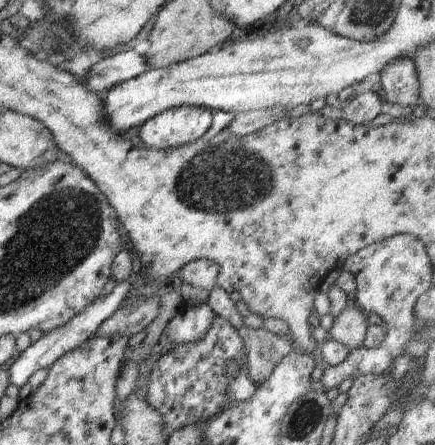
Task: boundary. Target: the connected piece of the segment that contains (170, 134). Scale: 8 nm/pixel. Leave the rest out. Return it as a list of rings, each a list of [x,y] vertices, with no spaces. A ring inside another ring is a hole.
[[[205,107],[168,109],[140,125],[138,135],[145,148],[172,149],[212,133],[214,113]]]

